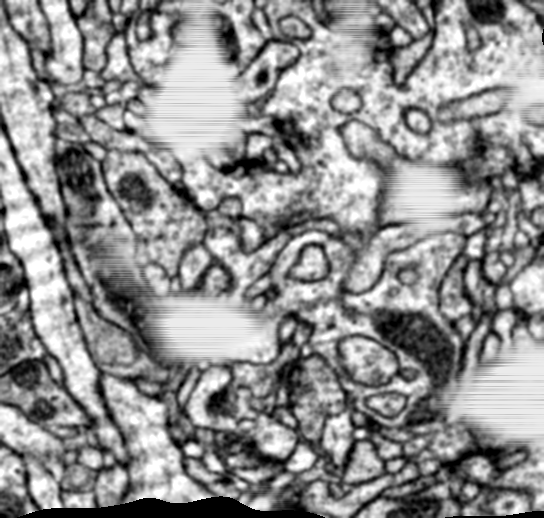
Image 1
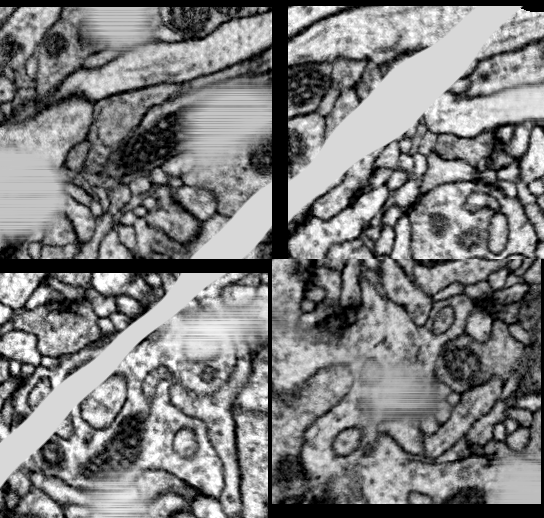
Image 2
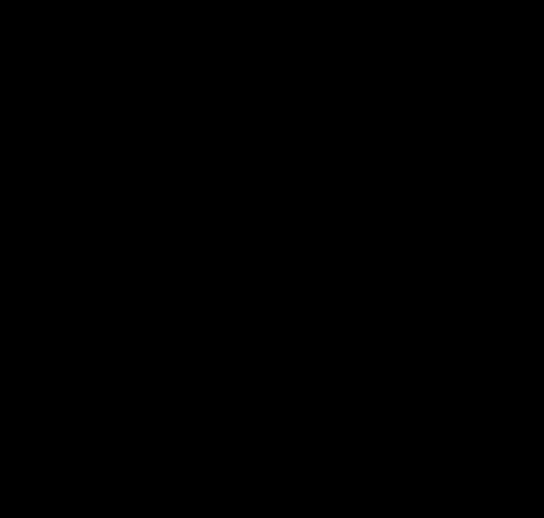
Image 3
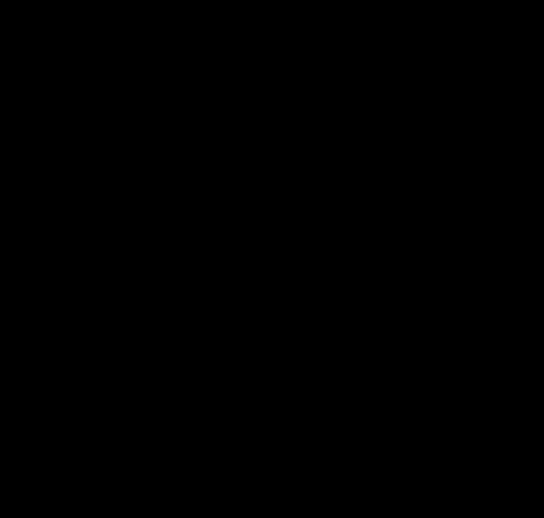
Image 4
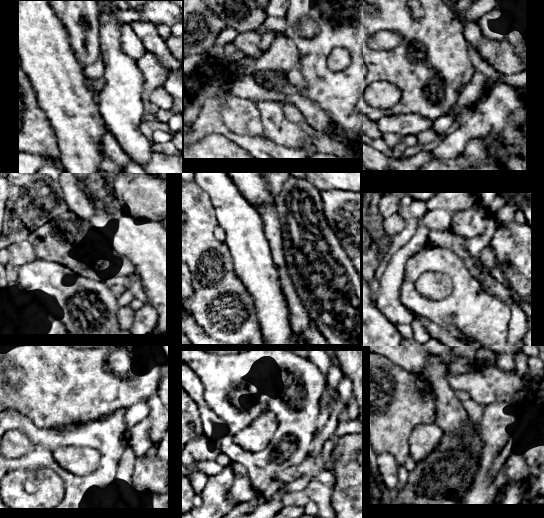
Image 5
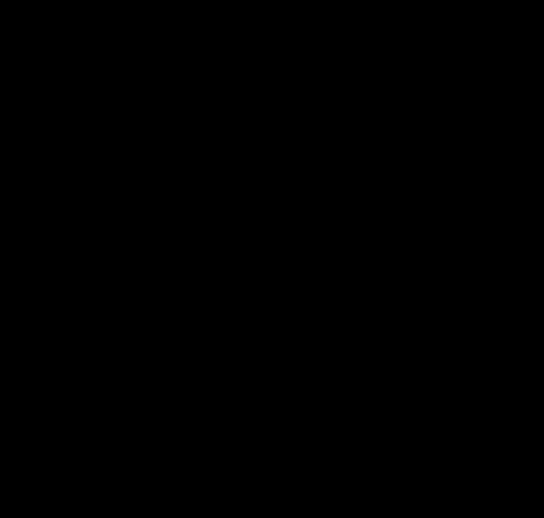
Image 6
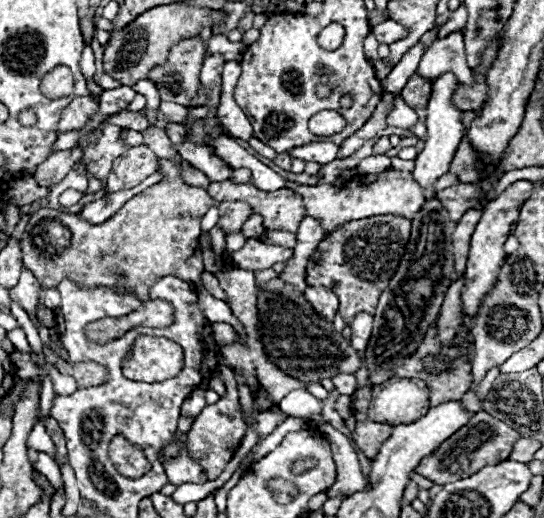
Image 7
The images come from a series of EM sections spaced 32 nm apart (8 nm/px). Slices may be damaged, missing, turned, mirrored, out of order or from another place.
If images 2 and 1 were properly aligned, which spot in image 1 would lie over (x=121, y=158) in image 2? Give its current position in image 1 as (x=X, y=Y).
(x=151, y=340)

